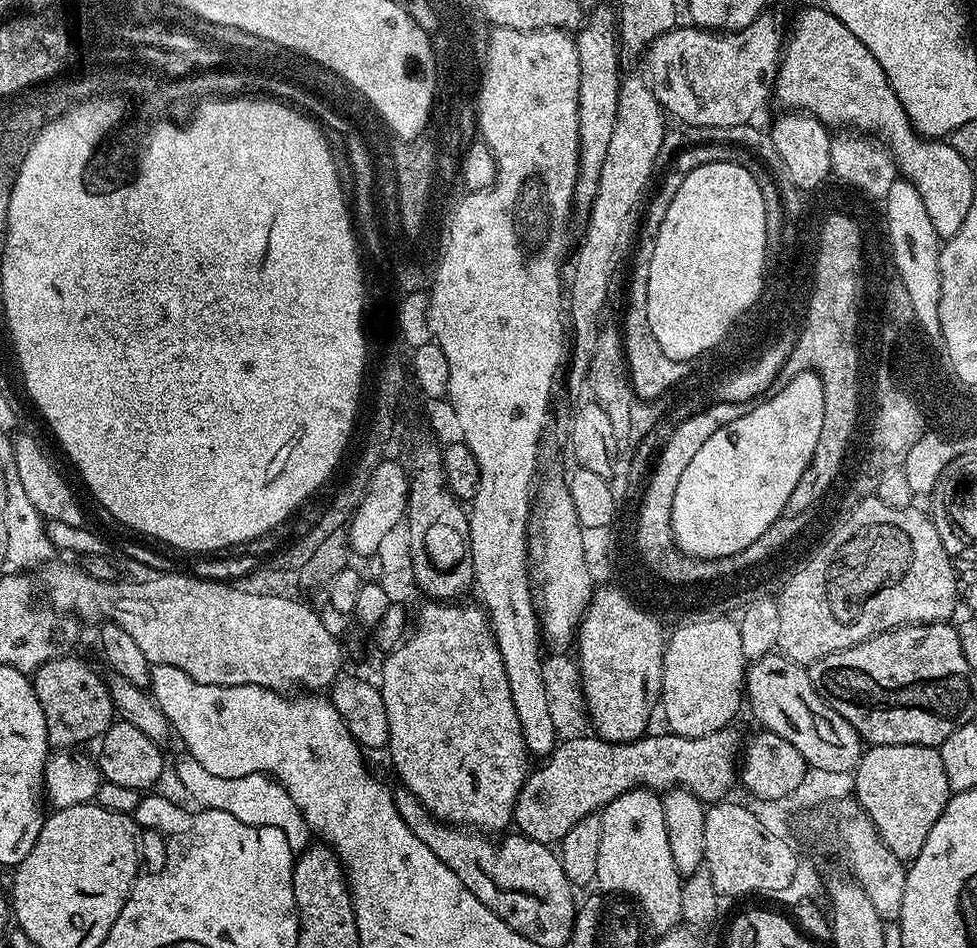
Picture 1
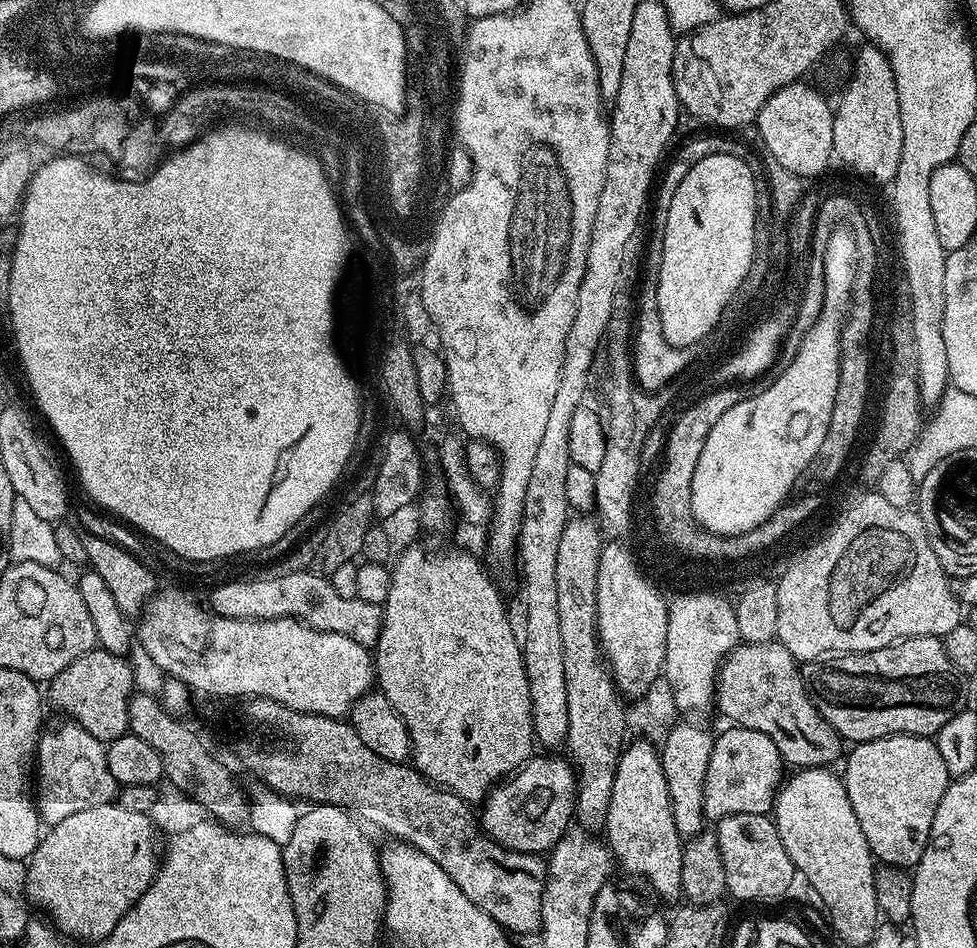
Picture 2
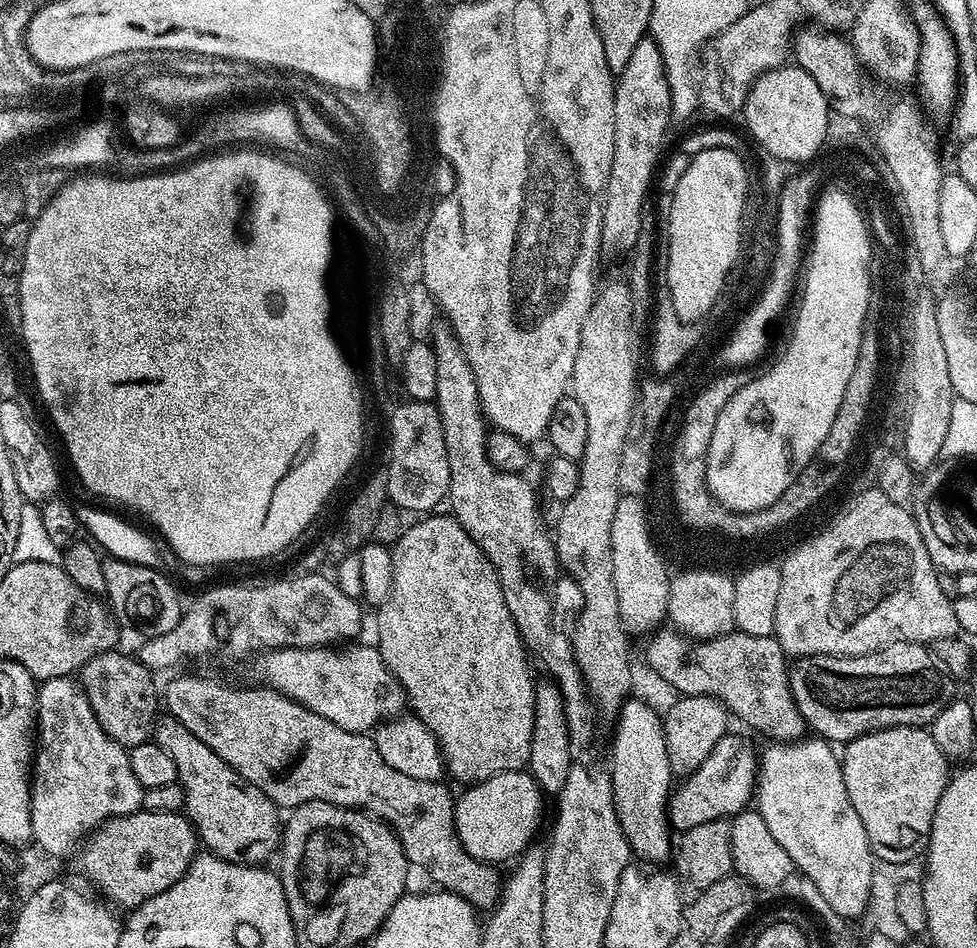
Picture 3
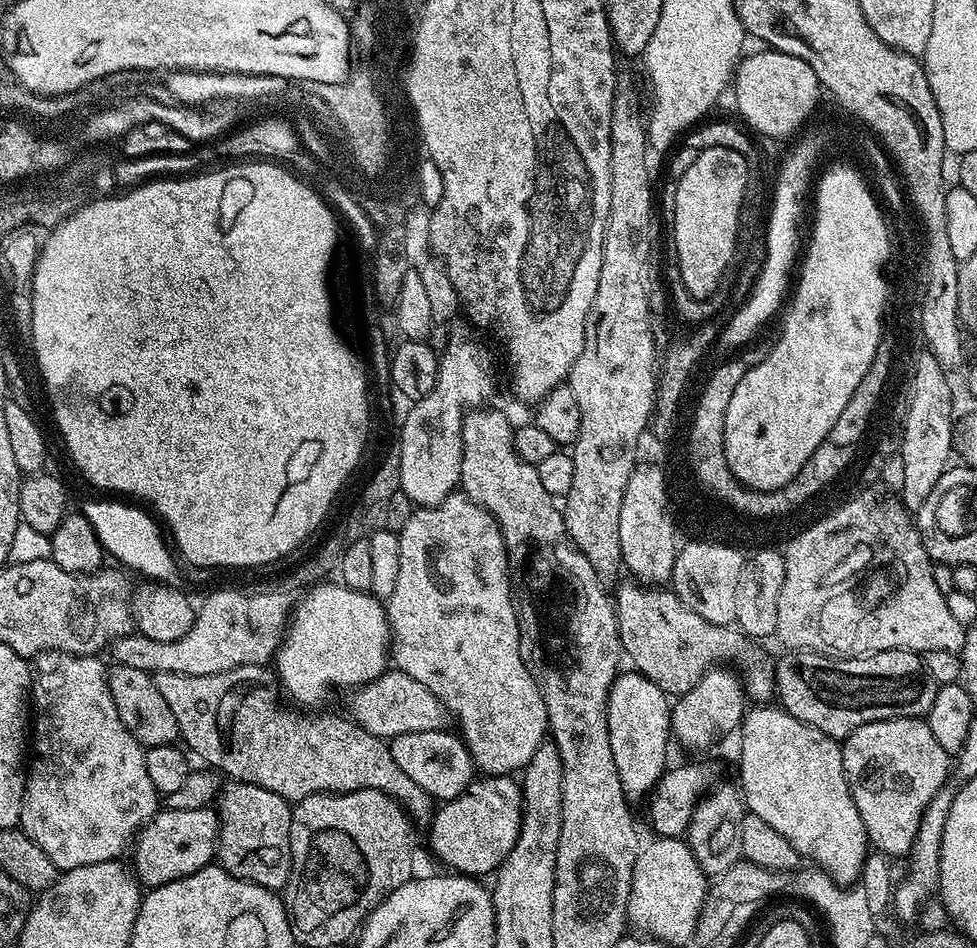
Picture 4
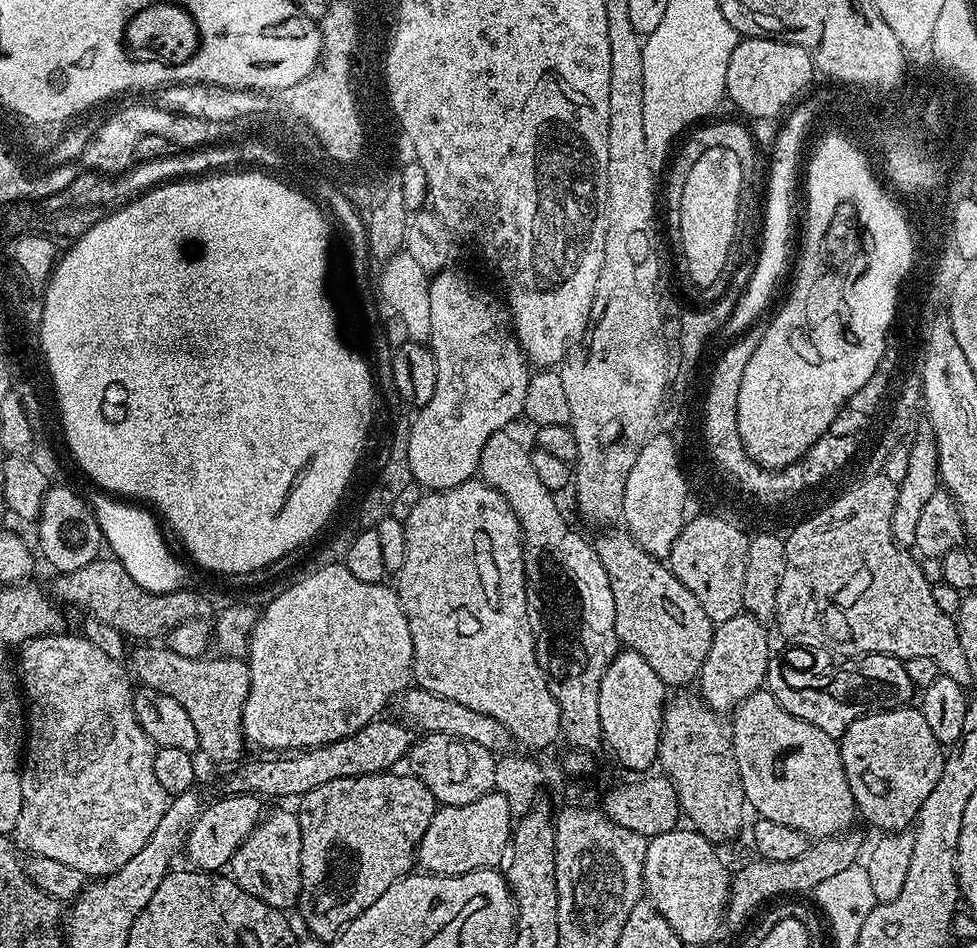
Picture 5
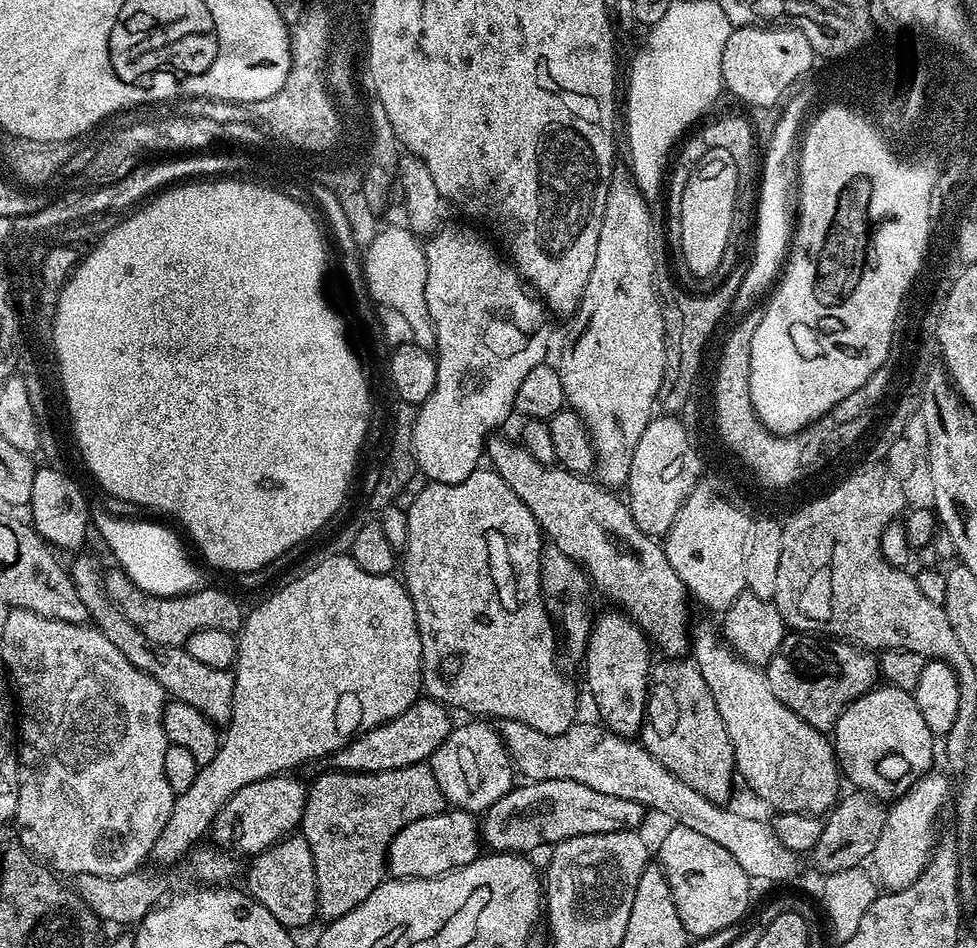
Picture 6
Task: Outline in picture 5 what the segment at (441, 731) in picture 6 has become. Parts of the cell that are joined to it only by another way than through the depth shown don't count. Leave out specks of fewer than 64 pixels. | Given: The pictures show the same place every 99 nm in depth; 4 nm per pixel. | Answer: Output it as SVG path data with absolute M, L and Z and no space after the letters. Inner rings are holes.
M377 718L371 720L362 730L341 740L323 744L317 748L292 750L284 754L268 754L265 760L241 763L224 780L224 796L293 796L299 798L322 786L322 782L334 782L334 778L354 778L375 772L386 772L403 761L414 743L414 732L407 723Z

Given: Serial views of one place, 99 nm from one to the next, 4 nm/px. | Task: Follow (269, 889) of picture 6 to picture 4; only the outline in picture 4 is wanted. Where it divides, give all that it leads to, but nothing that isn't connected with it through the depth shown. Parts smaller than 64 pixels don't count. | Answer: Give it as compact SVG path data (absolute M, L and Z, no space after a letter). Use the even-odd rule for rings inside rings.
M228 782L218 797L220 833L216 839L215 859L219 867L234 878L254 882L263 888L285 887L292 869L290 854L290 818L292 804L262 786Z

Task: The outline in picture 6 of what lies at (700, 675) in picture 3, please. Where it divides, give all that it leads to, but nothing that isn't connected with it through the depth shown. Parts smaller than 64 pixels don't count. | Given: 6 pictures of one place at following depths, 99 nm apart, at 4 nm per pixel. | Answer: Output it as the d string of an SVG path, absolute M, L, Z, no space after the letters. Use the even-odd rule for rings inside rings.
M504 434L493 435L487 441L486 460L506 482L506 486L510 486L510 490L514 490L514 494L522 498L526 510L534 514L541 533L558 550L562 550L562 554L566 554L583 566L591 583L597 589L600 587L616 603L613 605L627 614L655 647L657 644L665 652L663 654L665 657L680 658L689 651L688 604L690 605L690 597L688 590L682 578L674 574L674 566L670 566L670 558L666 558L663 543L659 539L648 536L637 526L627 503L621 497L619 500L616 497L619 495L615 491L605 488L603 484L587 475L567 472L563 466L543 464L538 462L538 458L530 458L523 444Z

